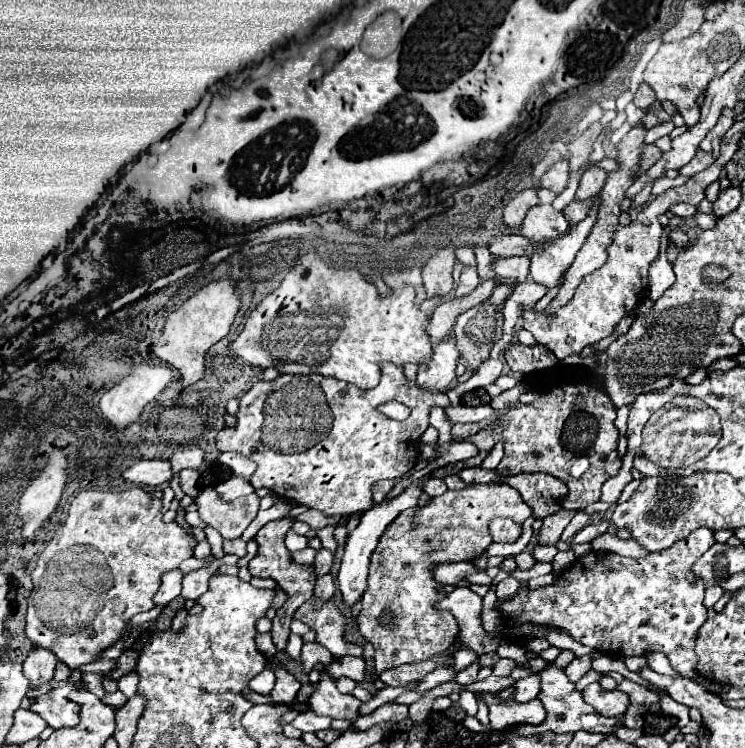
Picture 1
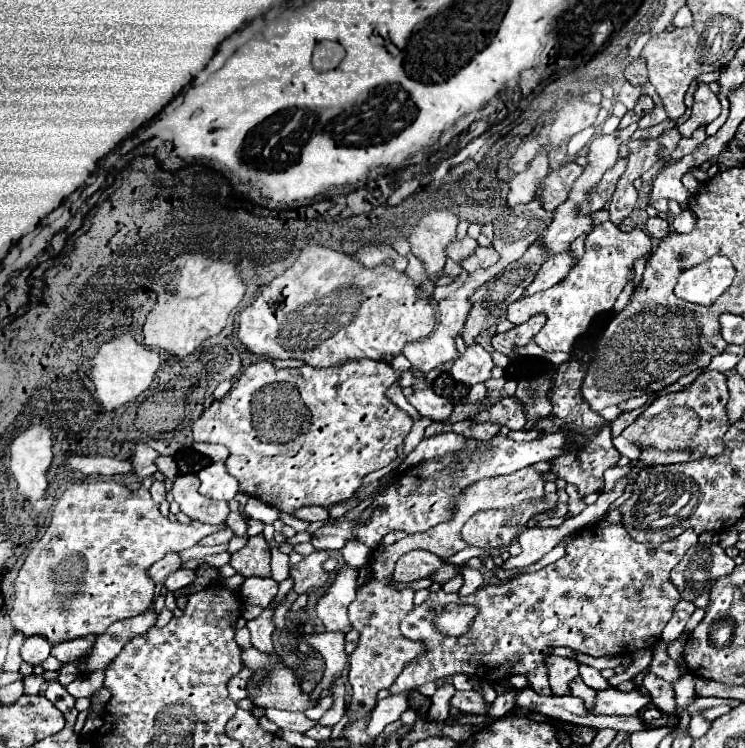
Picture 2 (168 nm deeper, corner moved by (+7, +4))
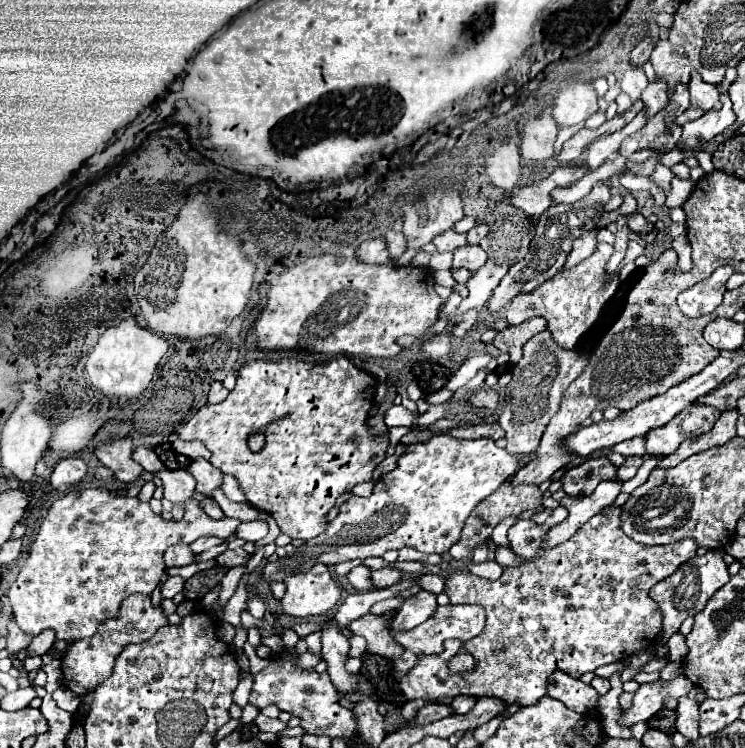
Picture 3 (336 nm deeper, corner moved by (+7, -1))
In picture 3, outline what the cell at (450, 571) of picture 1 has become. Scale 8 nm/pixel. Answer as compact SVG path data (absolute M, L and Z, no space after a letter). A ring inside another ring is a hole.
M386 566L382 570L372 570L372 582L374 582L376 588L380 588L380 586L388 588L388 586L400 582L400 580L404 580L404 572L398 570L398 568Z

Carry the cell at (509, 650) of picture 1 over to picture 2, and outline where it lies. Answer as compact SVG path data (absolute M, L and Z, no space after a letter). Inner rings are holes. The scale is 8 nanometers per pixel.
M548 657L548 679L554 695L570 695L570 681L578 677L578 661L566 657Z

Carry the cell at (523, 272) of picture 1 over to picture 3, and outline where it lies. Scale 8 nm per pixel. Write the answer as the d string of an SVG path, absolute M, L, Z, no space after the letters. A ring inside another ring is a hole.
M468 244L454 252L452 268L468 268L470 272L476 272L480 266L484 266L484 262L488 262L488 254L480 246Z

